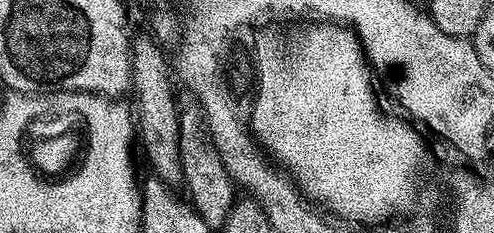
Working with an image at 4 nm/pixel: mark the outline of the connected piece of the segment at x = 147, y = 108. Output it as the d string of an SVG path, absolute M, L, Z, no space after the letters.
M150 35L134 37L131 45L131 74L134 91L139 91L139 112L137 108L137 136L143 139L143 152L151 163L154 179L168 186L183 184L183 167L179 153L179 113L175 108L175 96L171 92L171 80L167 77L169 60L163 57Z

